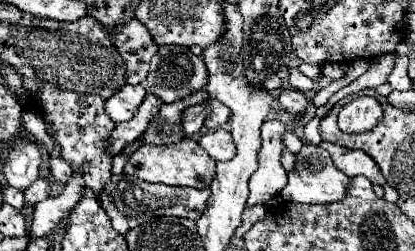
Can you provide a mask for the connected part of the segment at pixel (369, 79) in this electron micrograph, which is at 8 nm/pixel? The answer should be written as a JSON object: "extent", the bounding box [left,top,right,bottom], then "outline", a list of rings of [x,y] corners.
{"extent":[329,53,397,107],"outline":[[[383,53],[381,57],[375,57],[375,59],[369,63],[367,73],[363,73],[361,77],[357,77],[355,81],[351,81],[347,87],[343,87],[343,89],[339,89],[337,93],[331,95],[329,107],[333,107],[337,101],[341,101],[341,99],[347,97],[347,95],[359,93],[359,91],[365,89],[365,87],[379,87],[379,85],[383,85],[383,83],[387,81],[387,77],[391,75],[391,71],[393,71],[395,59],[397,59],[395,53]]]}

